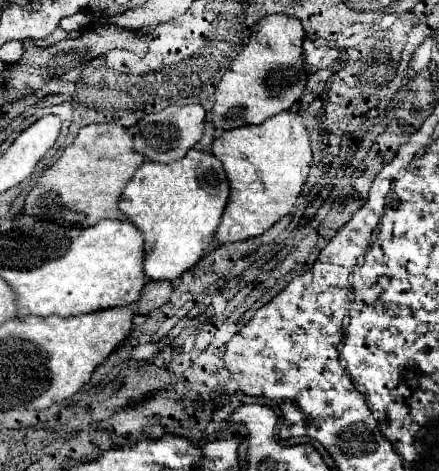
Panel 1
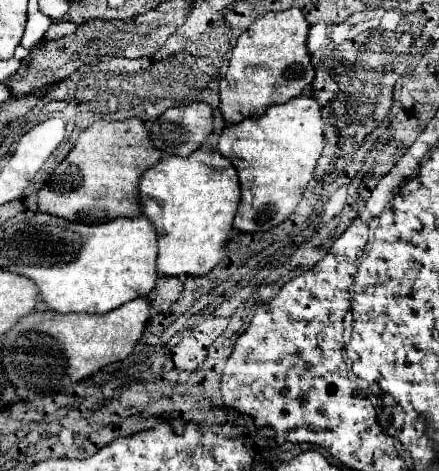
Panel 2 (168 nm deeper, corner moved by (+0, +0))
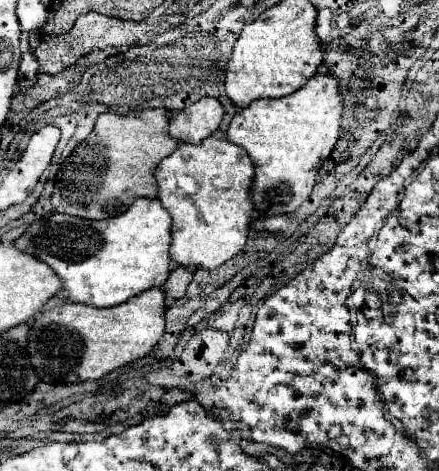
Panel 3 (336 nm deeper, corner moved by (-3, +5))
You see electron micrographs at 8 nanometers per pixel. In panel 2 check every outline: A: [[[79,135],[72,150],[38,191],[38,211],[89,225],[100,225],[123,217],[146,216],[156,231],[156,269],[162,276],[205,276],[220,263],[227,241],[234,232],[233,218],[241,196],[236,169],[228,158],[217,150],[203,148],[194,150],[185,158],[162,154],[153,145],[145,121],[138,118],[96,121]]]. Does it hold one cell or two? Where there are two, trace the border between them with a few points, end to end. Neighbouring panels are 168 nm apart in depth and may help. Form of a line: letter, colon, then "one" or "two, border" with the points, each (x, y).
A: two, border (162, 154), (139, 177), (137, 189), (141, 214)

